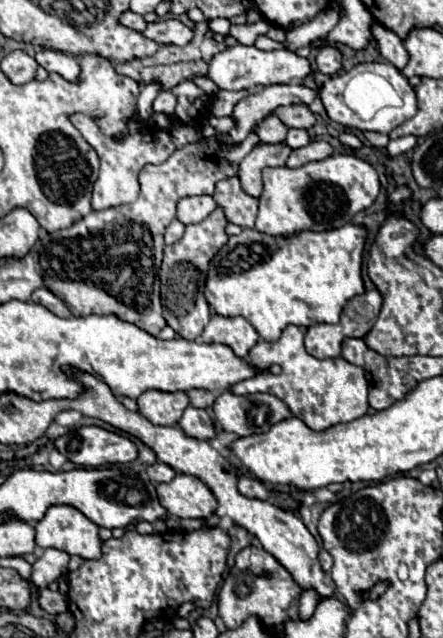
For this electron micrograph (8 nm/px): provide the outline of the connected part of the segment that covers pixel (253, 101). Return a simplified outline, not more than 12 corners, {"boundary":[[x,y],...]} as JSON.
{"boundary":[[302,83],[270,85],[234,107],[230,143],[252,127],[280,105],[310,105],[316,89]]}

